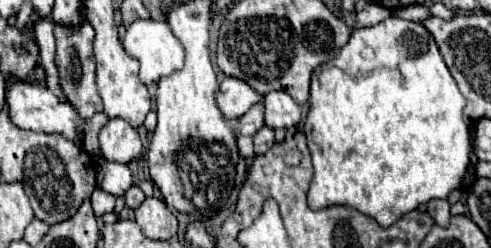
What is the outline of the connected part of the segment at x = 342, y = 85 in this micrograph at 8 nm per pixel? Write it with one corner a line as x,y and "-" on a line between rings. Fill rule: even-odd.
388,17
382,23
368,27
368,29
354,29
350,35
350,41
346,47
342,47
340,55
336,59
330,59
328,63
316,67
312,73
310,81
310,111
308,111
304,126
304,133
308,139
308,149
312,153
312,163
314,163
314,179
310,183
308,191
308,205
312,209
324,209
330,205
350,205
364,215
376,219
382,227
390,227
394,221
398,221
402,215
414,211
418,205
428,203
432,199
446,199
452,189
456,189
468,169
470,163
470,151
472,151
472,141
470,141
470,129
464,119
464,109
466,99
458,91
458,85
454,77
450,75
432,35
422,23
414,21
404,21
396,17

